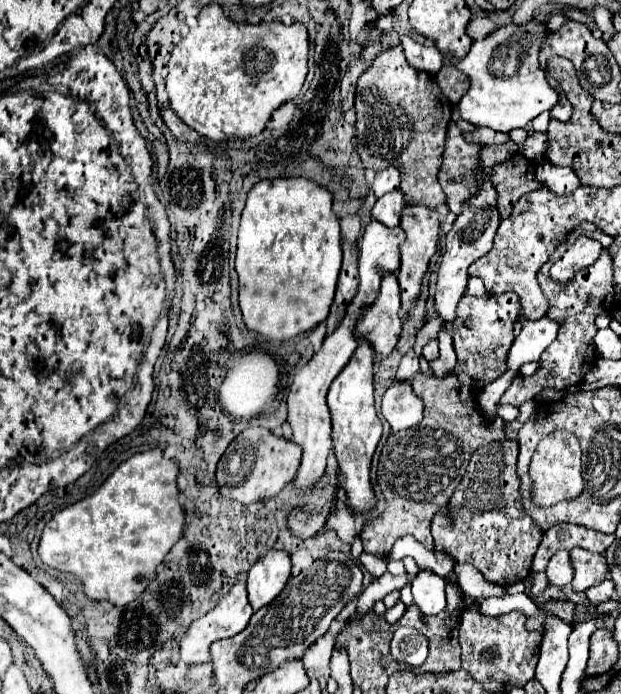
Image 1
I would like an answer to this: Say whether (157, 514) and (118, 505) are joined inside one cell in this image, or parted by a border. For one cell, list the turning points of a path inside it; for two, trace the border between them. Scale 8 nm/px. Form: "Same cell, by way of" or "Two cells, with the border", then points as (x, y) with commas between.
Same cell, by way of (138, 513)

